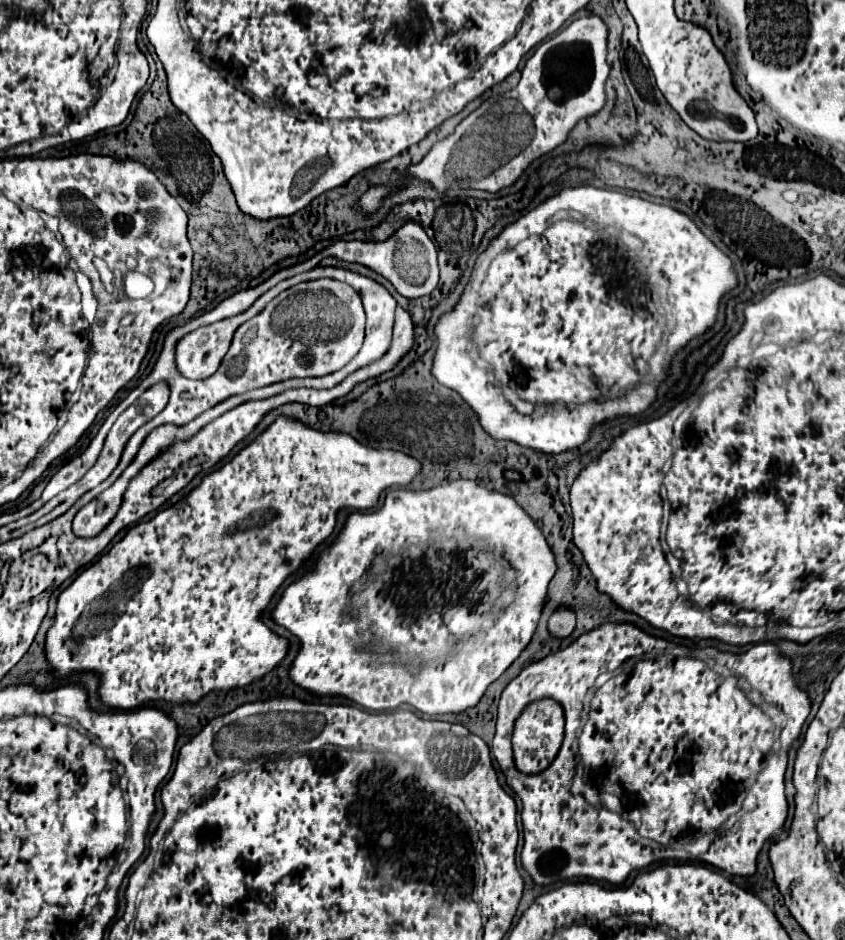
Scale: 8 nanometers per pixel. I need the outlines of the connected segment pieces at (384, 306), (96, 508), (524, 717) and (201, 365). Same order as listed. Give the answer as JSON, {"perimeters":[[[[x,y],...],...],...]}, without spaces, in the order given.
{"perimeters":[[[[315,266],[315,268],[313,268],[313,270],[309,270],[309,272],[295,274],[295,276],[287,278],[287,280],[283,280],[283,290],[285,290],[285,288],[291,288],[293,284],[299,284],[299,282],[305,282],[305,280],[315,280],[315,278],[337,278],[337,280],[343,280],[343,282],[351,284],[351,286],[359,292],[359,296],[361,296],[361,300],[363,300],[363,304],[365,304],[367,330],[365,330],[365,342],[363,342],[363,348],[357,352],[357,356],[355,356],[355,358],[353,358],[347,366],[335,373],[327,374],[327,376],[316,378],[291,378],[291,380],[283,380],[283,382],[279,382],[279,384],[271,384],[269,388],[257,388],[257,390],[245,392],[245,394],[241,394],[241,396],[231,396],[229,400],[223,400],[223,402],[215,404],[213,408],[205,410],[205,414],[203,414],[205,424],[207,424],[207,422],[211,422],[211,420],[215,420],[217,416],[221,416],[223,412],[227,412],[227,410],[235,408],[235,406],[237,406],[237,404],[241,404],[241,402],[247,402],[247,400],[257,400],[257,398],[269,398],[269,396],[275,396],[275,394],[279,394],[279,392],[283,392],[283,390],[287,390],[287,388],[332,388],[342,382],[347,377],[347,374],[351,374],[351,372],[355,372],[357,368],[361,368],[361,366],[365,366],[365,364],[369,364],[369,362],[373,362],[373,360],[381,358],[381,356],[387,352],[389,342],[391,342],[391,330],[393,330],[393,314],[395,314],[395,306],[397,306],[395,298],[387,292],[387,288],[385,288],[385,286],[381,286],[377,280],[373,280],[373,278],[369,278],[369,276],[363,276],[363,274],[359,274],[359,272],[347,270],[347,268],[337,268],[337,266]]],[[[137,458],[133,460],[133,464],[129,464],[123,474],[105,490],[101,492],[95,500],[91,500],[89,504],[85,504],[73,518],[73,533],[79,537],[89,538],[99,534],[115,516],[119,504],[121,504],[121,496],[129,484],[129,480],[137,474],[137,470],[141,470],[141,464],[137,464]]],[[[539,700],[523,710],[513,730],[513,752],[515,752],[515,766],[519,772],[537,774],[553,762],[563,740],[563,724],[565,724],[563,710],[553,700]]],[[[197,328],[185,334],[175,348],[175,364],[181,376],[199,380],[211,376],[225,356],[237,328]]]]}

